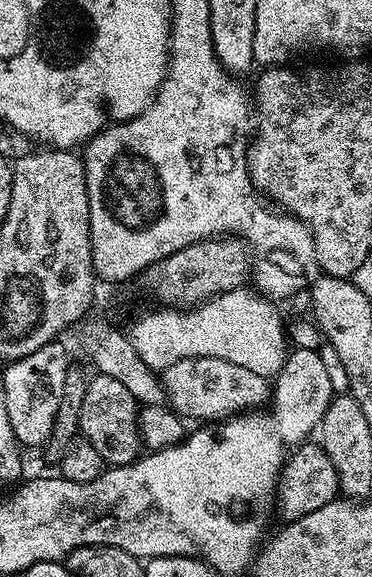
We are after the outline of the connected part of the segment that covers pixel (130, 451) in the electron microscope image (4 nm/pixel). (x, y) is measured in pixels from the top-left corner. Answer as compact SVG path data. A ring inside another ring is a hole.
M97 373L88 378L85 400L82 403L79 433L94 444L98 456L109 466L125 466L142 454L138 429L138 403L129 390L114 376Z

